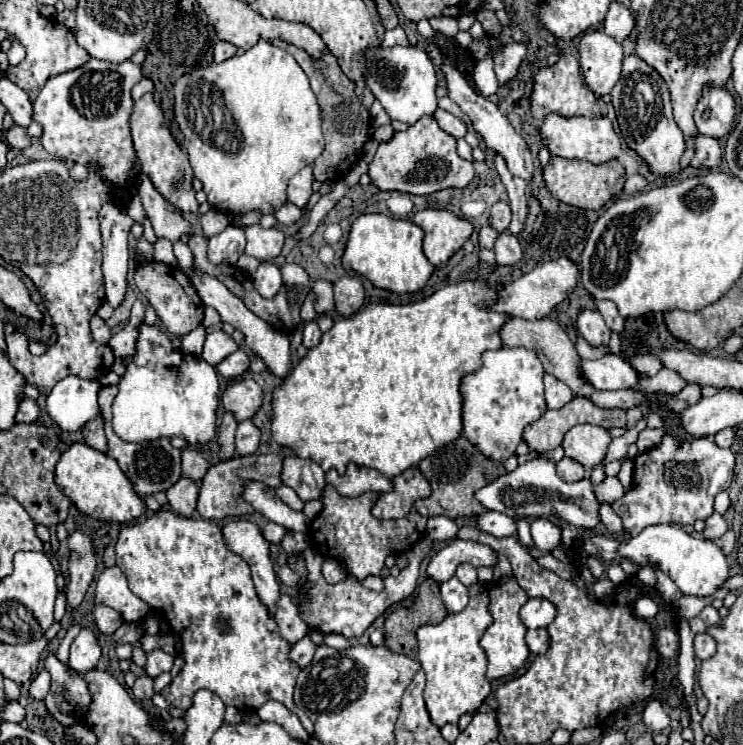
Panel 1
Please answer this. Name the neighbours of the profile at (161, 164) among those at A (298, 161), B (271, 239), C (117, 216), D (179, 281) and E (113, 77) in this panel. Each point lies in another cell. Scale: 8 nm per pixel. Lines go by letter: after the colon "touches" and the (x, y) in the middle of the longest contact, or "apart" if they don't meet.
A: touches (188, 159)
B: apart
C: apart
D: apart
E: touches (131, 134)

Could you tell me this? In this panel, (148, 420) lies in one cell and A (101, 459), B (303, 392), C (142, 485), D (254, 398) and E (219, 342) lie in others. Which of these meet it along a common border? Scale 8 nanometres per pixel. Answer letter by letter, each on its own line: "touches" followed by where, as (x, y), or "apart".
A: apart
B: apart
C: touches (118, 435)
D: touches (219, 399)
E: touches (208, 362)

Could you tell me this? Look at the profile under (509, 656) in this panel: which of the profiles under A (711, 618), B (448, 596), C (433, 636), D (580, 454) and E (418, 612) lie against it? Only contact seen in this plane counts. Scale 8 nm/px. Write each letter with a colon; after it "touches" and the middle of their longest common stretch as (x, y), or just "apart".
A: apart
B: apart
C: touches (484, 633)
D: apart
E: apart

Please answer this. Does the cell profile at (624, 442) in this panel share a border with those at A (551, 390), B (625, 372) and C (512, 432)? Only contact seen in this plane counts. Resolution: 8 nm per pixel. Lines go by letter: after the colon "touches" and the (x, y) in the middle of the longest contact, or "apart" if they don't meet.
A: apart
B: apart
C: apart

